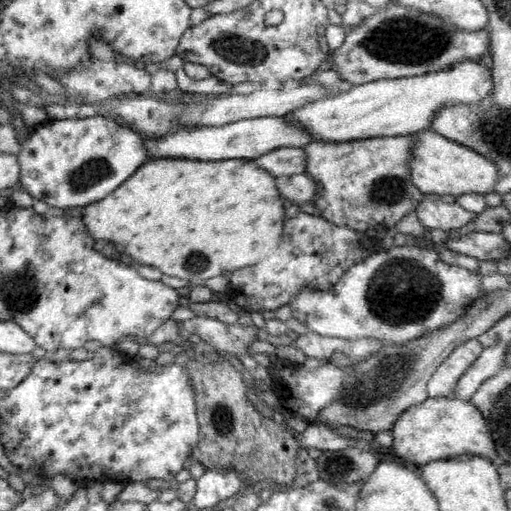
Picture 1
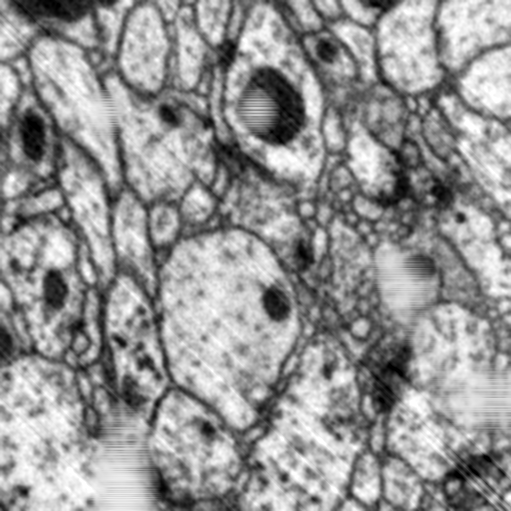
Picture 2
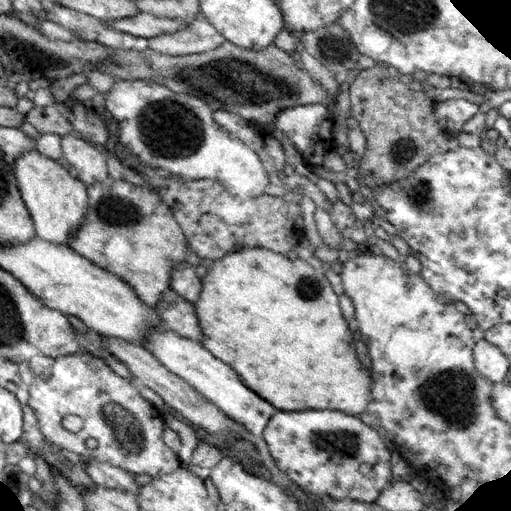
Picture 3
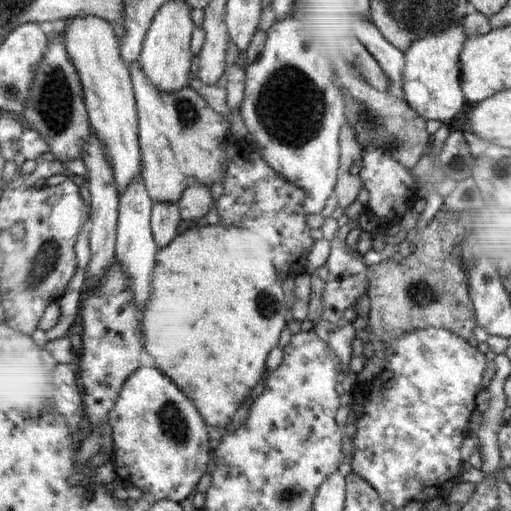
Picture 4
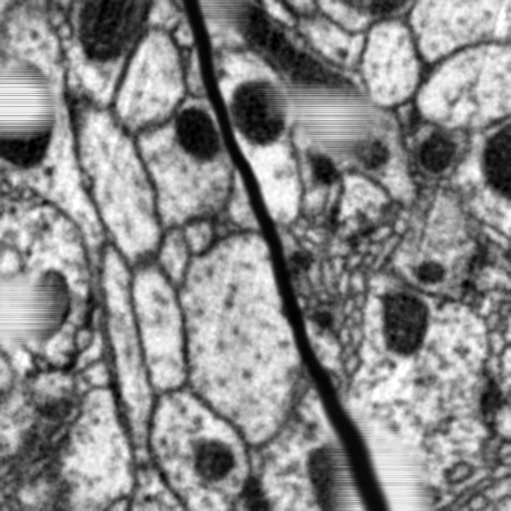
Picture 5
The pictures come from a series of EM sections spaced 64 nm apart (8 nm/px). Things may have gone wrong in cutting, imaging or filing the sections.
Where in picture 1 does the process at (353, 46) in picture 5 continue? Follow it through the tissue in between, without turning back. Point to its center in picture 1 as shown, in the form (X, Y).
(444, 379)

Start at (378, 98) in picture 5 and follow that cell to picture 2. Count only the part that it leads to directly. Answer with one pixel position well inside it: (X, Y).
(407, 45)

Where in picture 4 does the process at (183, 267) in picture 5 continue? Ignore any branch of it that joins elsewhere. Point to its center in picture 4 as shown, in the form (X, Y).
(165, 216)

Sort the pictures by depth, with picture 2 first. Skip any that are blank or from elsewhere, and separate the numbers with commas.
2, 4, 1, 3, 5

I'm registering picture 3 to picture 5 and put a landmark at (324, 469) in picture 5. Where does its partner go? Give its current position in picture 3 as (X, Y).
(430, 401)

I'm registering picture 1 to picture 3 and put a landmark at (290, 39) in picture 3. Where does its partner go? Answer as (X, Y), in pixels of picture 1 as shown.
(377, 444)

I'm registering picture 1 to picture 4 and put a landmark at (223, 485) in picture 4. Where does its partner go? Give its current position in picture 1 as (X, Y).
(34, 225)

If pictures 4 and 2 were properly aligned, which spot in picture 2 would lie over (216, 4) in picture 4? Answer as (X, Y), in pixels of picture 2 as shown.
(183, 11)

